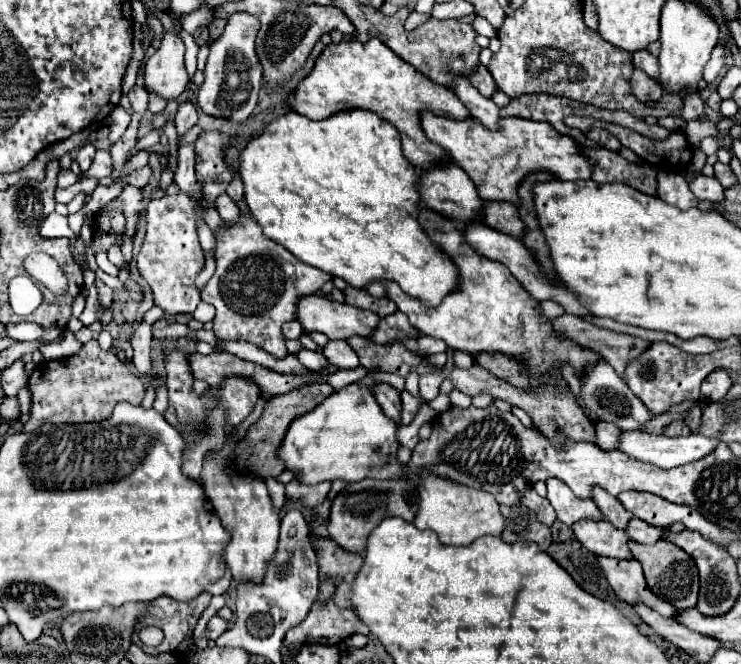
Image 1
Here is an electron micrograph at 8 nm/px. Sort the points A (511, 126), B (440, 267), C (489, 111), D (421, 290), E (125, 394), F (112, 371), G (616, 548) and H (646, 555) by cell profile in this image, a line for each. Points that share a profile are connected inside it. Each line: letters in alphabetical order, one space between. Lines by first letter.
A
B D
C
E F
G
H

